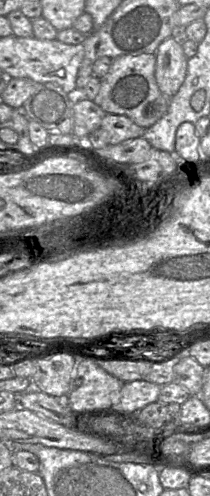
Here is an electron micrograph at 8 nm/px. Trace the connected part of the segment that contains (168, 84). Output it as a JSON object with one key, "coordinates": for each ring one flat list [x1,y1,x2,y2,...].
{"coordinates":[[179,32,166,38,156,49,155,79,162,93,174,96,184,82,188,58,183,52]]}

